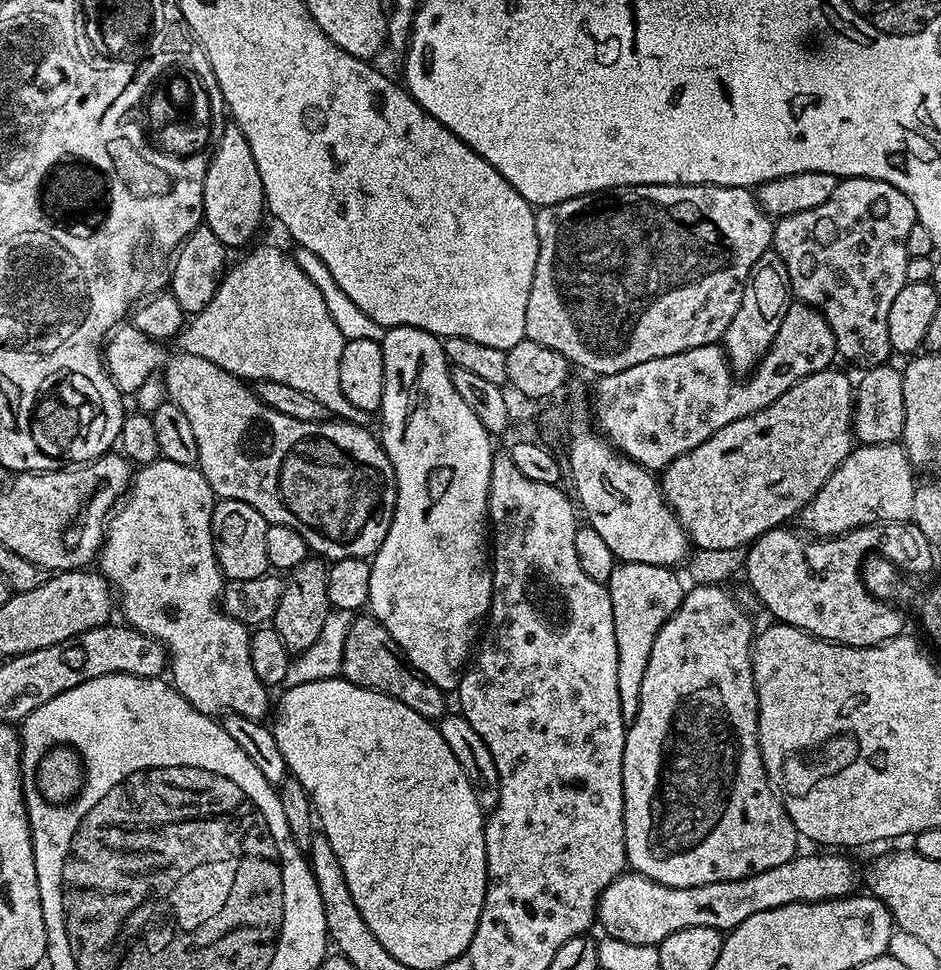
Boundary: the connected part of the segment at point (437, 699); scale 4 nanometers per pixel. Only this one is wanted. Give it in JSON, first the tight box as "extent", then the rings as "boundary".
{"extent":[342,614,446,722],"boundary":[[[360,614],[353,619],[350,634],[346,634],[346,650],[342,654],[342,676],[343,679],[354,682],[358,686],[381,692],[406,706],[410,706],[410,710],[422,714],[427,720],[436,722],[445,715],[444,700],[446,700],[446,693],[438,686],[434,686],[434,682],[426,679],[419,670],[412,667],[408,657],[398,646],[398,642],[394,642],[394,638],[386,630],[386,626],[382,626],[382,622],[378,622],[375,616],[371,614]]]}

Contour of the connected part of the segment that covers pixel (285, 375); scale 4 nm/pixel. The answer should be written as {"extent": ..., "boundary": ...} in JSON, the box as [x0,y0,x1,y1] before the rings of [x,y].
{"extent":[178,246,376,429],"boundary":[[[276,246],[255,248],[224,274],[215,297],[185,325],[178,338],[178,343],[181,344],[179,347],[195,357],[206,358],[207,361],[222,366],[228,373],[243,380],[286,382],[294,390],[302,390],[303,393],[316,397],[333,417],[371,429],[376,422],[375,413],[358,409],[358,406],[347,401],[342,392],[338,369],[345,338],[334,322],[322,292],[304,274],[289,251],[282,252]]]}

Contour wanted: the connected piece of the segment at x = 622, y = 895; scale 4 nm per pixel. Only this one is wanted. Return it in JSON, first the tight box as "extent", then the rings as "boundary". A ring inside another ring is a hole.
{"extent":[596,854,857,946],"boundary":[[[797,854],[790,862],[782,862],[782,866],[770,866],[770,870],[762,870],[758,874],[750,874],[741,880],[730,882],[710,882],[706,886],[686,886],[671,888],[662,886],[640,872],[625,871],[606,890],[602,890],[600,901],[596,907],[598,924],[604,927],[605,937],[613,936],[622,942],[635,944],[654,944],[659,946],[670,934],[678,930],[686,930],[690,926],[706,926],[727,934],[738,927],[746,918],[754,918],[754,914],[762,914],[766,910],[774,910],[787,904],[813,904],[823,900],[840,900],[843,896],[851,896],[857,891],[856,868],[844,854],[828,854],[832,856],[803,856]]]}

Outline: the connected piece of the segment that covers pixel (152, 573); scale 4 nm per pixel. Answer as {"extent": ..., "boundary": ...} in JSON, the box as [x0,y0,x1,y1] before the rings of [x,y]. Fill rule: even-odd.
{"extent":[98,458,270,721],"boundary":[[[163,458],[143,465],[133,475],[122,503],[107,521],[98,571],[112,585],[118,597],[119,615],[121,612],[125,616],[127,627],[138,629],[167,648],[170,683],[181,696],[206,716],[231,714],[263,721],[264,715],[270,712],[269,689],[254,674],[252,632],[249,625],[230,618],[218,607],[226,577],[216,560],[212,537],[212,515],[217,503],[218,497],[199,467]]]}

